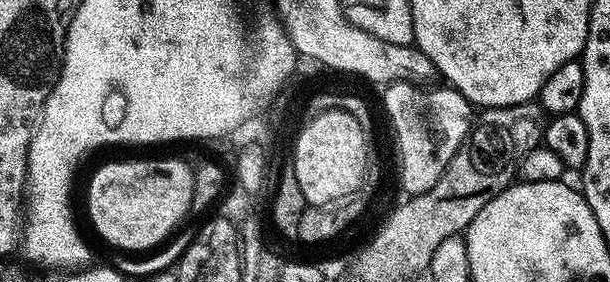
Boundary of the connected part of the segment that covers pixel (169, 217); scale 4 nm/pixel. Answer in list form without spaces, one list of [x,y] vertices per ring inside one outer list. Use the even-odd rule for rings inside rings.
[[[139,158],[136,162],[107,162],[87,186],[87,214],[95,230],[107,242],[123,250],[147,250],[171,234],[171,229],[191,210],[193,200],[192,167],[179,158]]]

